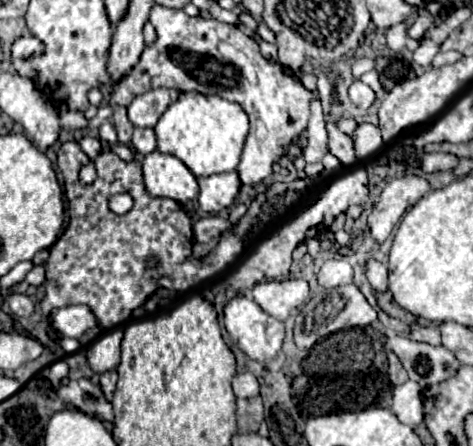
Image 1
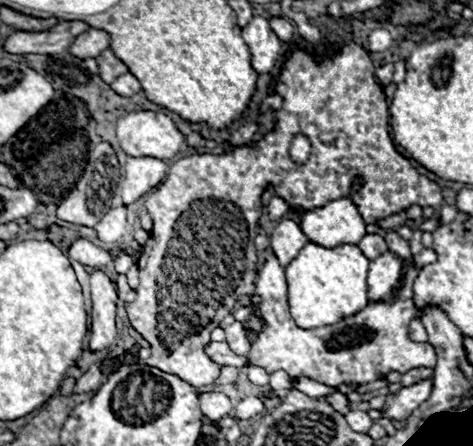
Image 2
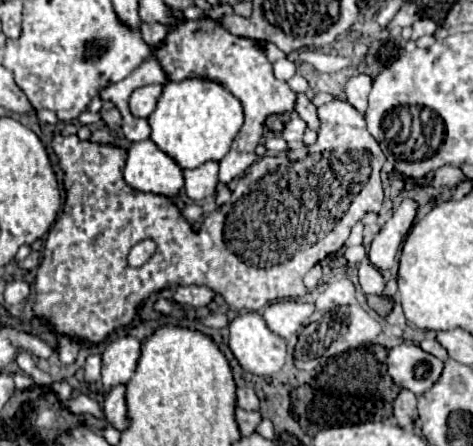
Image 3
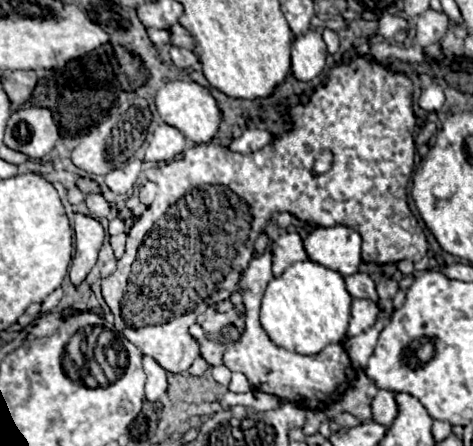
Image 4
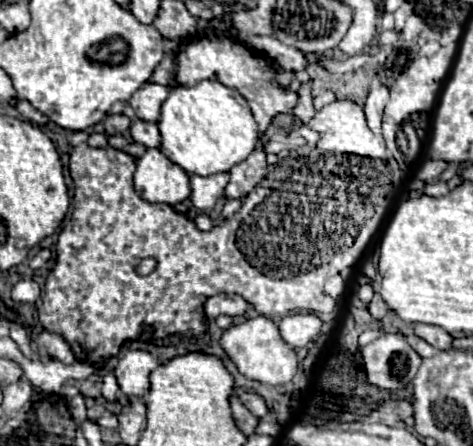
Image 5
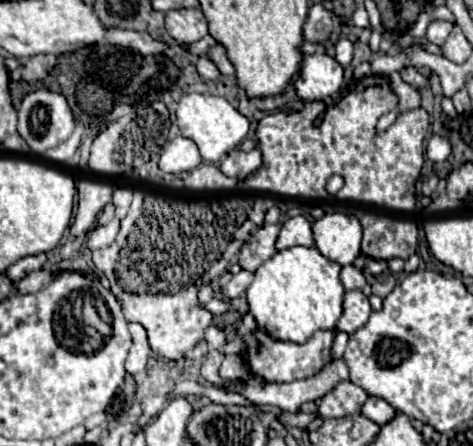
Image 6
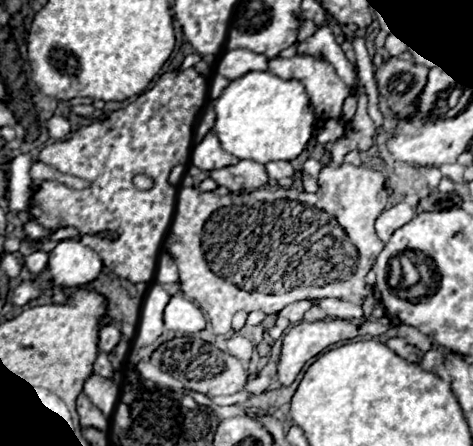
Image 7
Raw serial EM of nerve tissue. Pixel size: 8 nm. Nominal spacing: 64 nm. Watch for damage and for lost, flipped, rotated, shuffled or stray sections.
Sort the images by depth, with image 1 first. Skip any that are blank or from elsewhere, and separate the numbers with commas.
1, 2, 3, 4, 5, 6, 7

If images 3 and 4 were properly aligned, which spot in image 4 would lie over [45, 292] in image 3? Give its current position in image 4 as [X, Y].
[401, 104]

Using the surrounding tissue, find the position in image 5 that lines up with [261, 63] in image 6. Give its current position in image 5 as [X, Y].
[192, 400]

